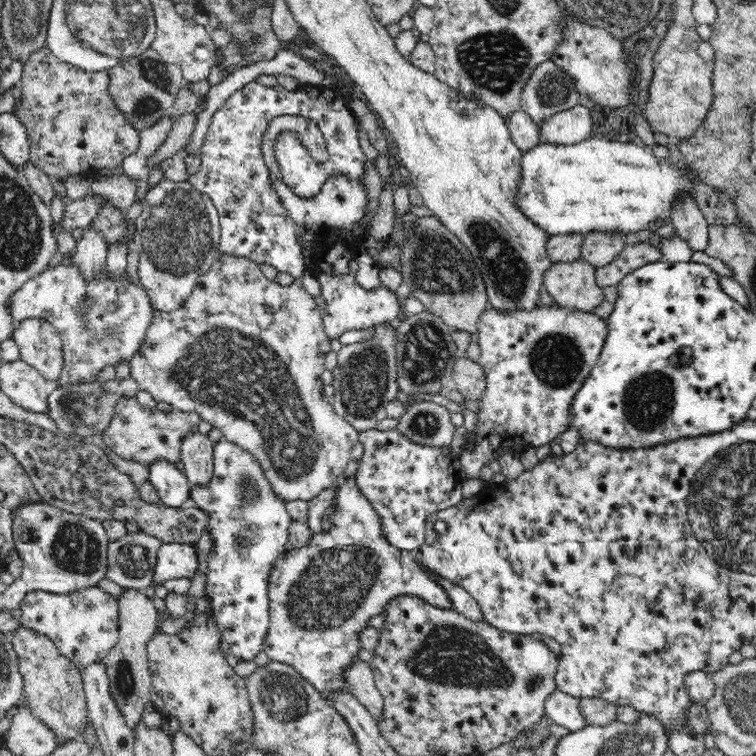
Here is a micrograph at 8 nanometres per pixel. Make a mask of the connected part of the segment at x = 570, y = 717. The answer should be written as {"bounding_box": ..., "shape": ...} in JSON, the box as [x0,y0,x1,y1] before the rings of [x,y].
{"bounding_box":[546,689,588,733],"shape":[[[556,689],[546,700],[546,718],[551,723],[564,726],[570,733],[582,730],[588,721],[580,711],[579,698]]]}

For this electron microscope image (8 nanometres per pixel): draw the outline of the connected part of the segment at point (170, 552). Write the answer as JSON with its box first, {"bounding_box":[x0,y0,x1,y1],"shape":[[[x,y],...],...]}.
{"bounding_box":[154,542,198,588],"shape":[[[177,542],[162,543],[156,552],[154,562],[154,588],[180,578],[192,579],[198,566],[196,546]]]}

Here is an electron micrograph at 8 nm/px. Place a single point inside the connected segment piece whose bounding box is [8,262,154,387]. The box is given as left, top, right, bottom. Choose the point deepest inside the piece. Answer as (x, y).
(101, 322)

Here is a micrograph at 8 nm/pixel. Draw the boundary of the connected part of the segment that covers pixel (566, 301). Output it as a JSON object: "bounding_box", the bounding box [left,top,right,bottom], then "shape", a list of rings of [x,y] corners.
{"bounding_box":[545,262,604,312],"shape":[[[557,262],[545,272],[548,294],[560,307],[593,312],[604,300],[603,288],[595,281],[595,270],[589,262]]]}

